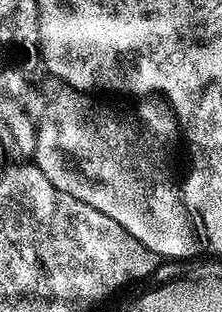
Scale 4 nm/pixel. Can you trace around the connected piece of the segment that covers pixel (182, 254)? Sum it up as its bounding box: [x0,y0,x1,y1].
[33,86,199,261]

